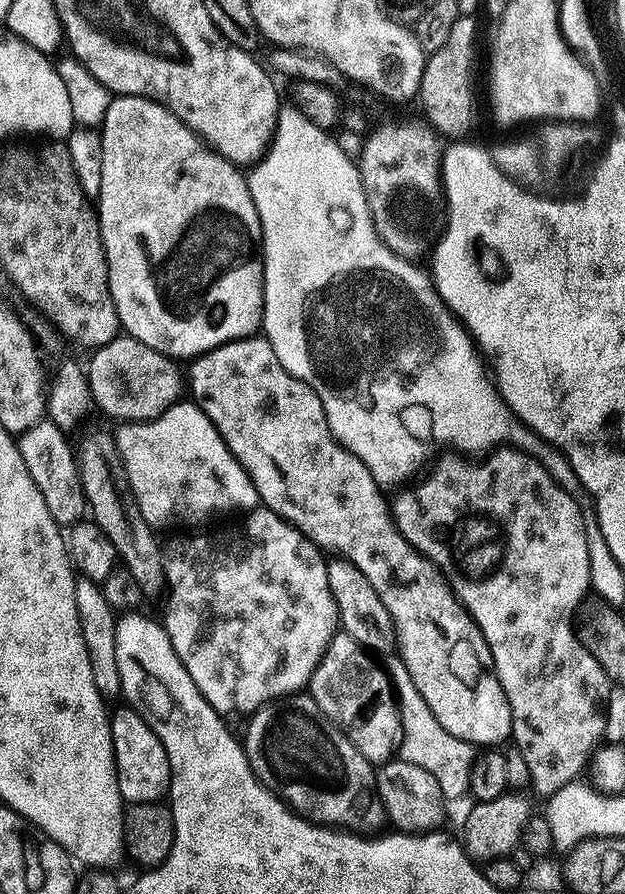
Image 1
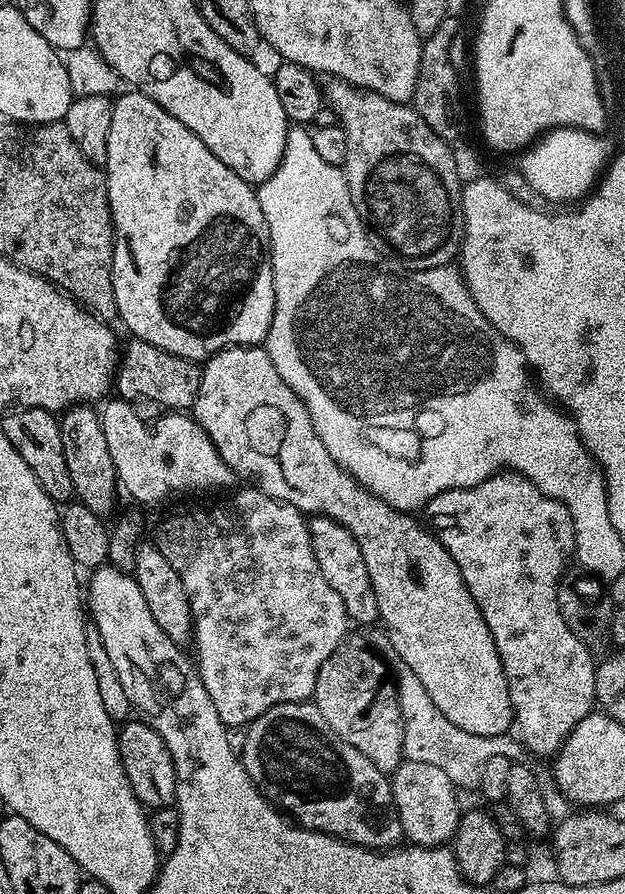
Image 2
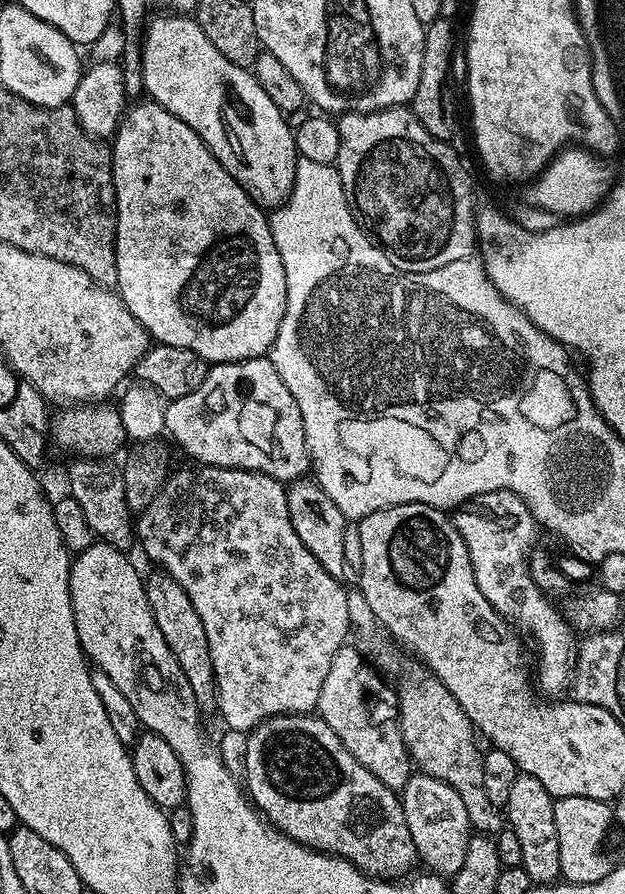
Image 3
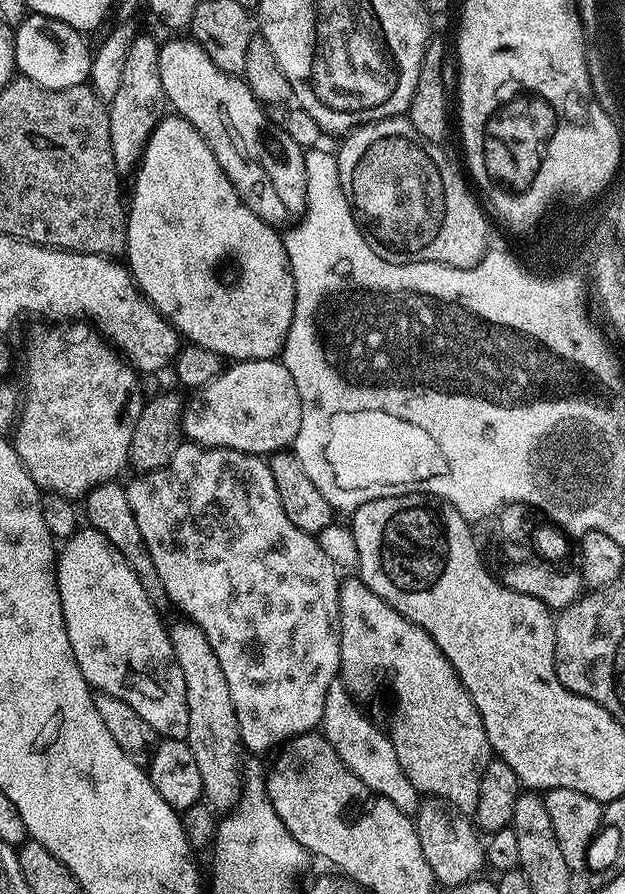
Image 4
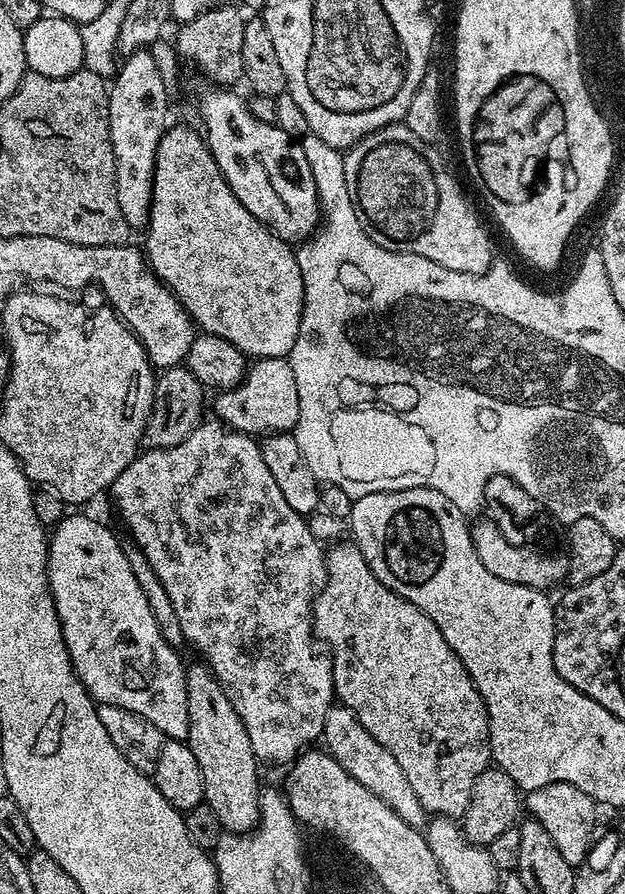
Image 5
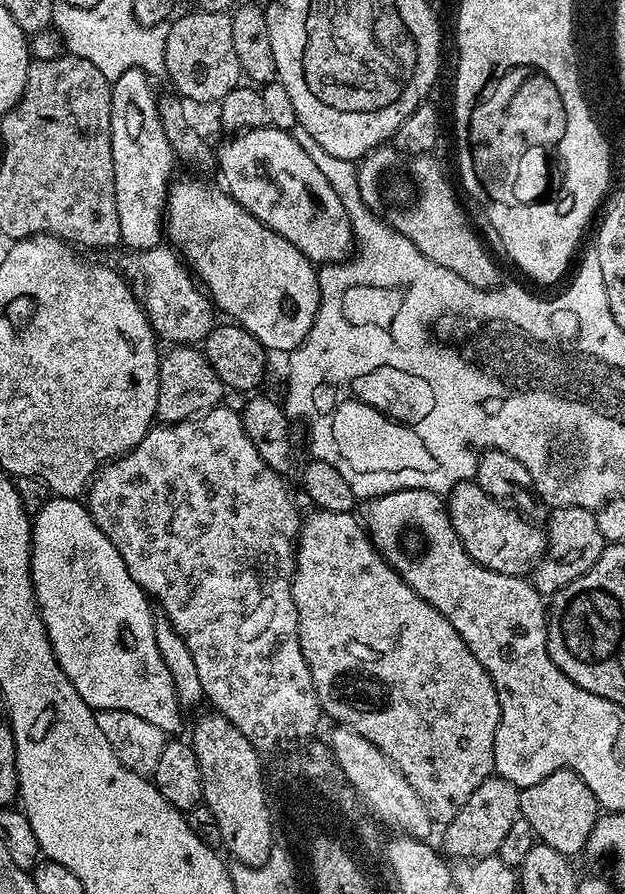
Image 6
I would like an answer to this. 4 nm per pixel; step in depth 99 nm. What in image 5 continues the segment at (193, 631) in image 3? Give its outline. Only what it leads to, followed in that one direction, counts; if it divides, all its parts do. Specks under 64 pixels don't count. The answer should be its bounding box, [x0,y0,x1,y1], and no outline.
[184,663,260,835]

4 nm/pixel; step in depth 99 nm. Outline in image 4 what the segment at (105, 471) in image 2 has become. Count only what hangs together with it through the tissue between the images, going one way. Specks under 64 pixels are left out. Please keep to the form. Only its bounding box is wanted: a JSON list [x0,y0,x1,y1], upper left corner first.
[82,480,170,610]

